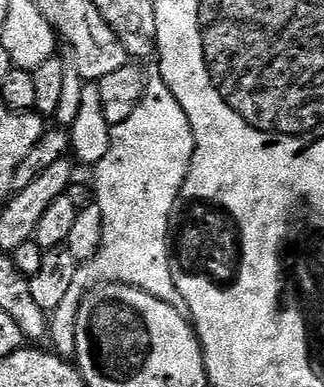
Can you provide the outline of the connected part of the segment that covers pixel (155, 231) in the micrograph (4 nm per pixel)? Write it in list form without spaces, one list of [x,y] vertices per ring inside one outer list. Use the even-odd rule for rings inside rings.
[[[150,73],[146,77],[145,91],[135,112],[131,112],[131,116],[127,116],[123,124],[112,127],[107,156],[104,156],[103,160],[95,166],[95,172],[97,172],[95,203],[102,209],[102,242],[92,259],[78,265],[70,290],[65,293],[59,308],[51,312],[48,337],[53,338],[52,349],[62,358],[69,360],[74,357],[73,329],[77,313],[81,307],[81,301],[96,286],[110,286],[113,282],[118,282],[121,286],[134,286],[171,304],[171,308],[185,310],[185,301],[183,296],[179,296],[173,279],[169,219],[173,216],[177,197],[185,183],[194,148],[195,140],[191,132],[191,120],[187,120],[187,112],[183,112],[179,100],[175,100],[171,88],[167,88],[160,73]]]

